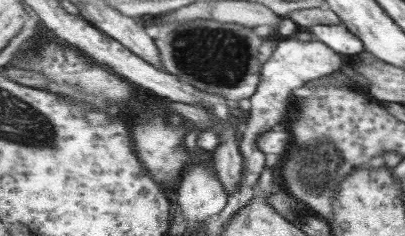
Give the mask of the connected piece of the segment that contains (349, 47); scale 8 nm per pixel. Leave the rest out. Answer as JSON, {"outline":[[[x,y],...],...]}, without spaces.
{"outline":[[[313,25],[303,30],[339,55],[355,55],[364,50],[362,42],[340,25]]]}

